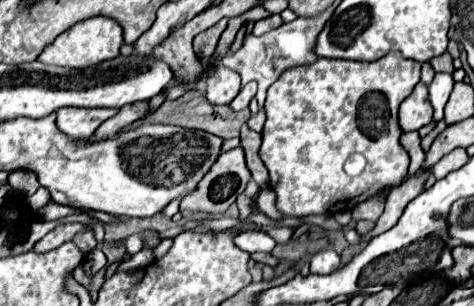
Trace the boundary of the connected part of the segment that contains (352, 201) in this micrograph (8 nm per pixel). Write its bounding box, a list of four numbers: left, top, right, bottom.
[261,52,421,217]

